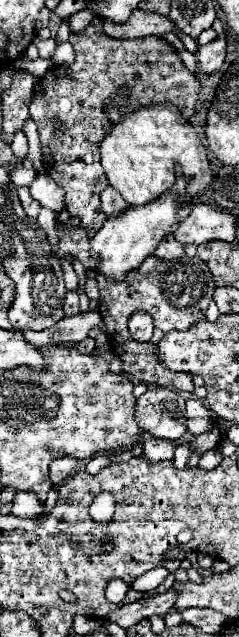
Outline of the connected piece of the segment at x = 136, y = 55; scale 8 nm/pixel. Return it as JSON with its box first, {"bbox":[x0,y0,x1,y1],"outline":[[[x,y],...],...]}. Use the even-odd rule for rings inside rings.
{"bbox":[30,18,200,232],"outline":[[[94,18],[82,32],[70,32],[68,42],[76,50],[76,62],[70,66],[54,66],[44,78],[36,82],[34,98],[30,104],[30,116],[38,124],[38,134],[42,142],[42,162],[46,174],[64,188],[66,208],[72,216],[80,218],[80,224],[86,230],[98,232],[106,222],[106,214],[100,208],[100,192],[108,186],[108,180],[100,163],[100,142],[116,126],[124,114],[134,112],[138,106],[150,106],[160,102],[172,102],[180,108],[182,116],[188,120],[194,114],[194,106],[200,94],[200,80],[190,72],[176,48],[164,38],[146,36],[136,40],[114,40],[102,32],[102,20]],[[56,124],[62,128],[56,130]]]}

